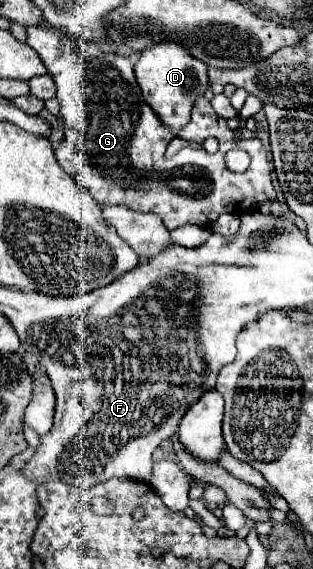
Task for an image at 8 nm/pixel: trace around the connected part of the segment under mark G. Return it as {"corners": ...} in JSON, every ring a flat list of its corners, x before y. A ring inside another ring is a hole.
{"corners":[[27,27,27,45,39,53,39,57,45,61,47,73,57,85,57,101,61,105,61,119,65,121,65,137,55,149,57,163,71,179,75,179,85,191,89,191,89,195,99,205,127,205,133,211,155,213,161,217,165,227,173,231,187,223,209,227,223,213,245,213,259,209,265,201,275,201,269,159,263,143,257,137,251,137,247,141,235,139,235,133,227,127,227,121,215,113,207,97,197,99,189,125,183,127,179,135,171,135,161,119,149,109,149,105,145,105,133,75,133,65,127,57,105,55,97,45,89,45,89,49,81,53,77,45,73,45,73,41,69,41,67,37,61,37,53,29,41,27],[175,137,185,141,185,145,173,159,165,159,165,149],[207,137,215,137,219,141,219,151,213,155,201,149],[235,147,245,149,251,155,249,171,241,175,225,169,225,153],[159,173,165,173,167,179,159,181]]}

